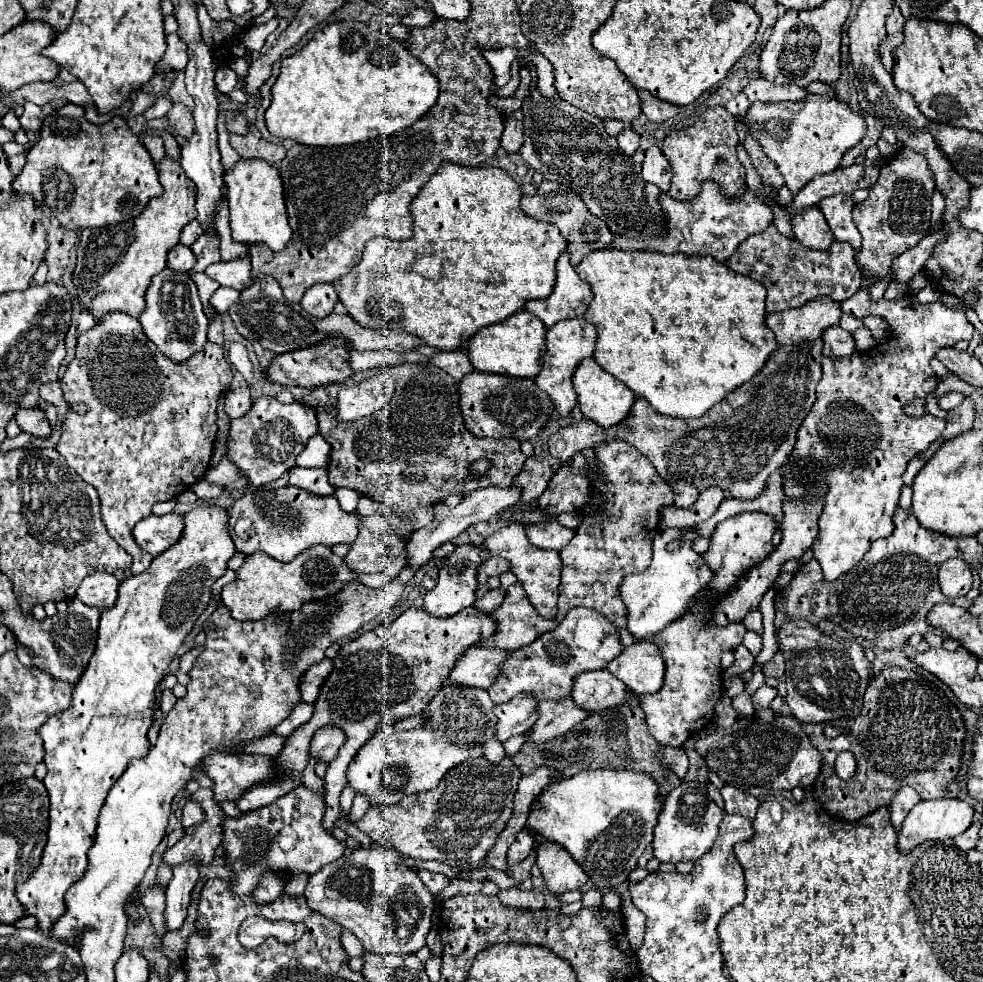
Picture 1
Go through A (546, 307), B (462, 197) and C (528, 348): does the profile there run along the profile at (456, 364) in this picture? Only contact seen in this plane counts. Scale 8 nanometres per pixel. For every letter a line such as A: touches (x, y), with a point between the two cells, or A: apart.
A: apart
B: touches (449, 350)
C: touches (470, 360)

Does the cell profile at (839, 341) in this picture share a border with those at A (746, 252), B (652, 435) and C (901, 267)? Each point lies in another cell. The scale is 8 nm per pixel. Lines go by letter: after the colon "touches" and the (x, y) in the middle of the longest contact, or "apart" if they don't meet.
A: apart
B: touches (822, 340)
C: apart

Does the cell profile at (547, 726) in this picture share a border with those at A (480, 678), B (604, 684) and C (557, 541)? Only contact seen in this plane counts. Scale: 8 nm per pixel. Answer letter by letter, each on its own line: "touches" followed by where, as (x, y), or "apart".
A: apart
B: touches (578, 706)
C: apart

